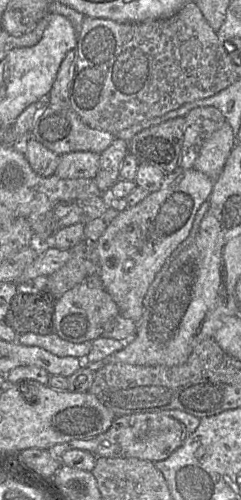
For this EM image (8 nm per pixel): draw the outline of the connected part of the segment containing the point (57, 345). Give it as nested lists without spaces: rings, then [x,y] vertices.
[[[26,333],[18,336],[16,341],[22,345],[43,348],[59,357],[77,357],[78,359],[83,359],[83,363],[92,347],[92,341],[72,343],[62,339],[56,333],[49,335]]]

